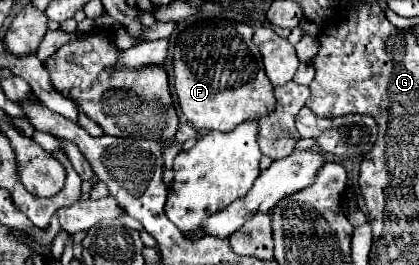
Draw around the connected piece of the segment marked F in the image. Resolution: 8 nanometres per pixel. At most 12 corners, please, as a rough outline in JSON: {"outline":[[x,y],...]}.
{"outline":[[197,18],[171,48],[175,94],[201,130],[275,104],[253,28]]}

